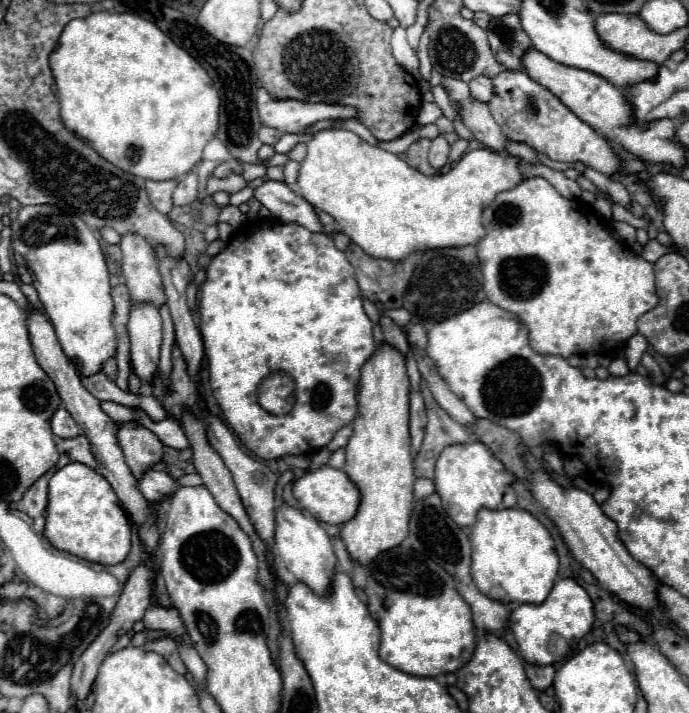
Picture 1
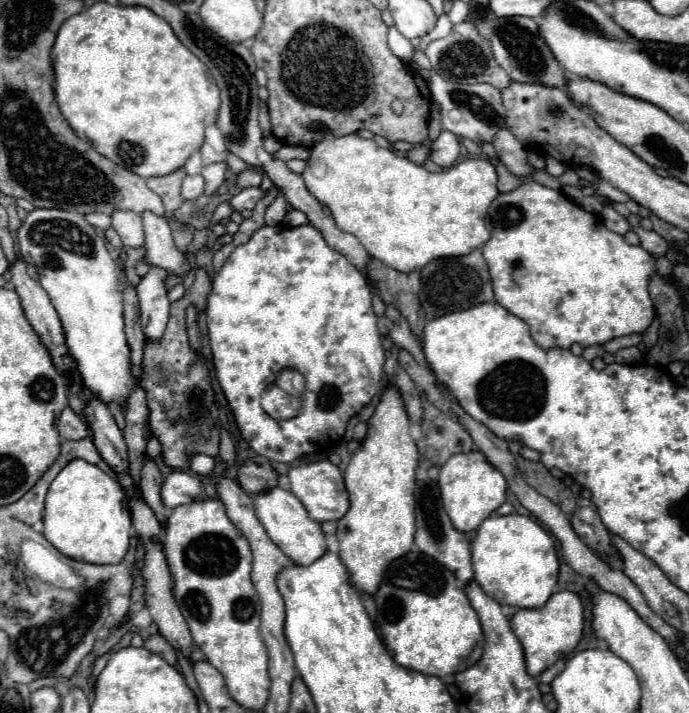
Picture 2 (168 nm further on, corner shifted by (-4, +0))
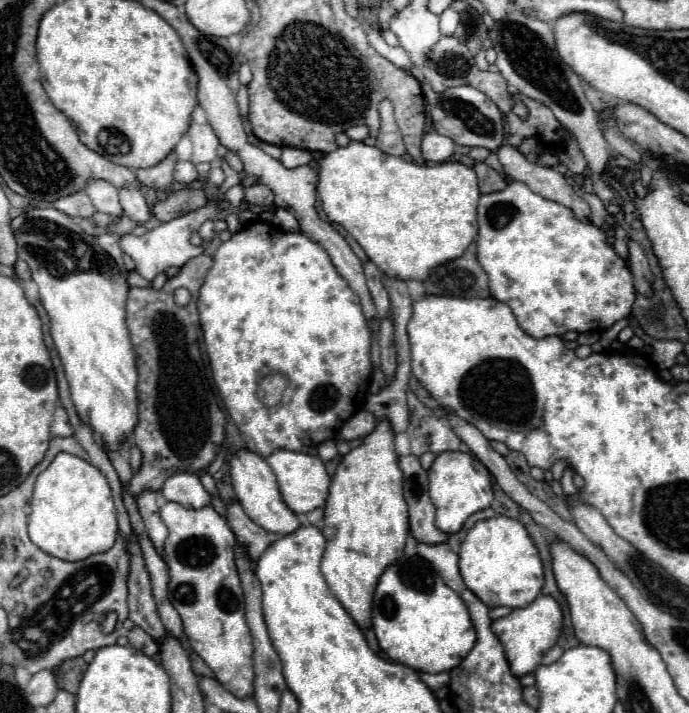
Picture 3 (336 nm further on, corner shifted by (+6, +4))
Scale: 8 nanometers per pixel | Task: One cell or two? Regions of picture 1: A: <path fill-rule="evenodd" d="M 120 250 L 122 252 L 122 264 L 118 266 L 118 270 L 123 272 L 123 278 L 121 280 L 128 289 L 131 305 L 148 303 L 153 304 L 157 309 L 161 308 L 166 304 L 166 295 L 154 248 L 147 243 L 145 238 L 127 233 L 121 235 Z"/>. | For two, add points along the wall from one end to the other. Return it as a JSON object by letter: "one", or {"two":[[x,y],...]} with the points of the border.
{"A":"one"}

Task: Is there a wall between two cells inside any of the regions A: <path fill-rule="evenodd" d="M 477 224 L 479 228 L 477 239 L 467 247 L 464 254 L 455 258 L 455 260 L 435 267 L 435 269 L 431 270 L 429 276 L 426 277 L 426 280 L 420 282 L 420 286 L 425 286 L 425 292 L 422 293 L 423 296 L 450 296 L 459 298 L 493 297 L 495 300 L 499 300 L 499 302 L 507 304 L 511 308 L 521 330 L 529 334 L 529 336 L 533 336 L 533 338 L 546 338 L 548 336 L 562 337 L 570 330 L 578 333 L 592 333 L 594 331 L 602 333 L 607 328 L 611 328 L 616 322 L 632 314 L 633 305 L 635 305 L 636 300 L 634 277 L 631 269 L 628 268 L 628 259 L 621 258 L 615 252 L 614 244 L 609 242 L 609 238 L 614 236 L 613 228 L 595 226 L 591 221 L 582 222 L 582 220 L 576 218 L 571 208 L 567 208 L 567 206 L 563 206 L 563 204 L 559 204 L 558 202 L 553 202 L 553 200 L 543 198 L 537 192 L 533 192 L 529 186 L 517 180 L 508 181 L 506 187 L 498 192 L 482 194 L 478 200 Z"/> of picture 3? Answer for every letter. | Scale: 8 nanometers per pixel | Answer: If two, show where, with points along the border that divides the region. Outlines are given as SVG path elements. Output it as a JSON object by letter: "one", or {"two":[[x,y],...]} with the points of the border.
{"A":{"two":[[475,242],[476,260],[487,277],[487,287],[490,296]]}}

